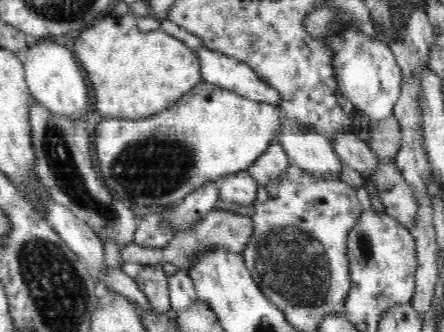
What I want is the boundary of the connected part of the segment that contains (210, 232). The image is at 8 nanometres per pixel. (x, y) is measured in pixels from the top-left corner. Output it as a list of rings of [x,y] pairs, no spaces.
[[[213,209],[210,213],[207,213],[199,223],[195,223],[191,229],[176,234],[173,239],[168,241],[167,245],[163,247],[164,249],[159,250],[141,247],[138,243],[133,241],[123,246],[123,249],[120,249],[120,259],[123,260],[124,263],[142,264],[143,266],[146,264],[163,265],[170,263],[177,266],[178,270],[188,272],[189,261],[191,261],[197,253],[203,253],[205,249],[226,248],[242,255],[244,247],[252,238],[252,231],[252,218]]]

